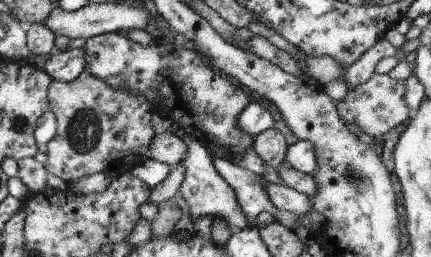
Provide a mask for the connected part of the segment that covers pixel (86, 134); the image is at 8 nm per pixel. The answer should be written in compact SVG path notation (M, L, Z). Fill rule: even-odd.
M84 69L74 81L66 83L53 80L49 88L49 106L56 117L57 130L54 139L48 143L48 159L44 167L50 174L60 177L68 184L95 173L118 175L129 172L133 166L148 157L147 151L155 136L151 122L154 109L144 95L130 93L126 87L114 89Z

